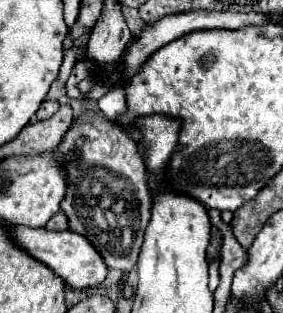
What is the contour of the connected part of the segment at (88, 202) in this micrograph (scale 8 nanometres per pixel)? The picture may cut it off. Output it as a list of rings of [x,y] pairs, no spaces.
[[[85,112],[79,118],[75,118],[59,148],[77,152],[77,158],[65,166],[67,196],[61,202],[61,210],[69,218],[69,228],[73,232],[83,234],[103,254],[107,266],[119,268],[121,272],[131,272],[135,268],[137,254],[143,244],[143,234],[153,204],[151,188],[147,186],[147,170],[141,162],[141,156],[137,154],[137,144],[131,140],[129,134],[123,134],[123,130],[117,124],[109,122],[101,112]]]

